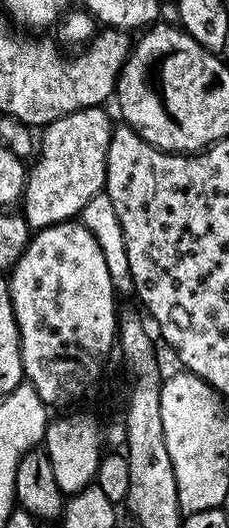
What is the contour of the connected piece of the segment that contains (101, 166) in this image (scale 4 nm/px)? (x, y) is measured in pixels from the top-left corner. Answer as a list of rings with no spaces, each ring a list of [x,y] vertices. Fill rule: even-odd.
[[[90,106],[72,114],[62,114],[42,127],[37,142],[37,157],[30,163],[21,199],[22,216],[32,231],[38,232],[53,224],[78,219],[85,204],[89,204],[93,196],[104,193],[113,129],[113,121],[105,111]]]

